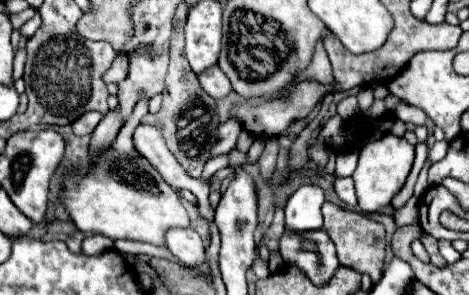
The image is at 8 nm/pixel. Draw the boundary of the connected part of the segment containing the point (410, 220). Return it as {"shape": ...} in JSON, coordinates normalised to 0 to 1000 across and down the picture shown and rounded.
{"shape":[[[881,664],[859,705],[846,705],[838,719],[838,746],[846,766],[872,766],[872,759],[889,759],[889,671]]]}

